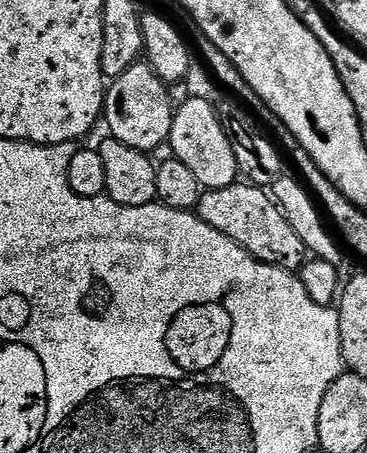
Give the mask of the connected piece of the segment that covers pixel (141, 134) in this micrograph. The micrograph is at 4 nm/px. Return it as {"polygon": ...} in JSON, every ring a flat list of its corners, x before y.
{"polygon":[[140,61,128,73,114,80,104,99,103,119,110,129,110,136,128,145,131,149,147,154,163,146,170,140,175,101,169,95,170,88,150,67]]}

